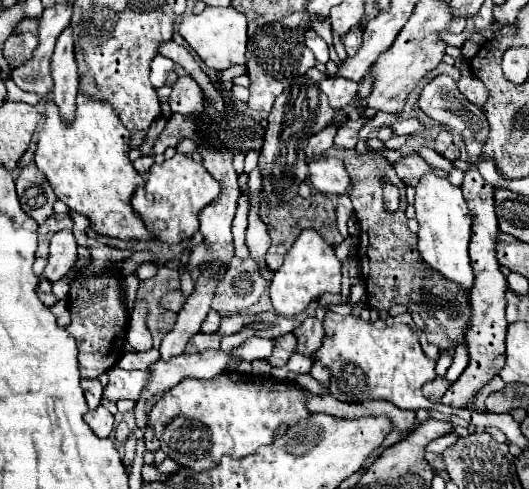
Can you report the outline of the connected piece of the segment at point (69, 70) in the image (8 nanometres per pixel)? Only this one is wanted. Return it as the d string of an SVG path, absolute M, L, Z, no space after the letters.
M72 27L62 31L52 55L52 79L54 79L54 101L60 107L62 119L70 121L76 109L78 93L78 65L74 59L74 33Z

